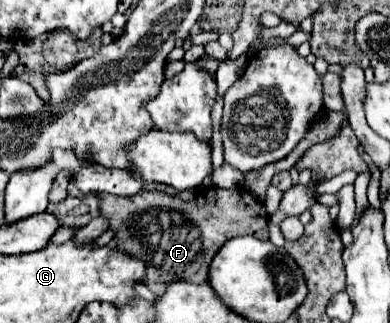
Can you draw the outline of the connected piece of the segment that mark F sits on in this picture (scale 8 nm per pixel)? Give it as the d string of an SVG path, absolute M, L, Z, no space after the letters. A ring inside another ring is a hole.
M213 187L193 201L183 201L177 195L161 191L141 191L133 197L115 197L105 193L93 195L99 197L99 215L109 221L117 249L145 263L147 269L143 283L155 295L163 295L165 287L173 281L207 283L213 255L233 237L253 235L263 241L269 239L265 205L245 189Z

